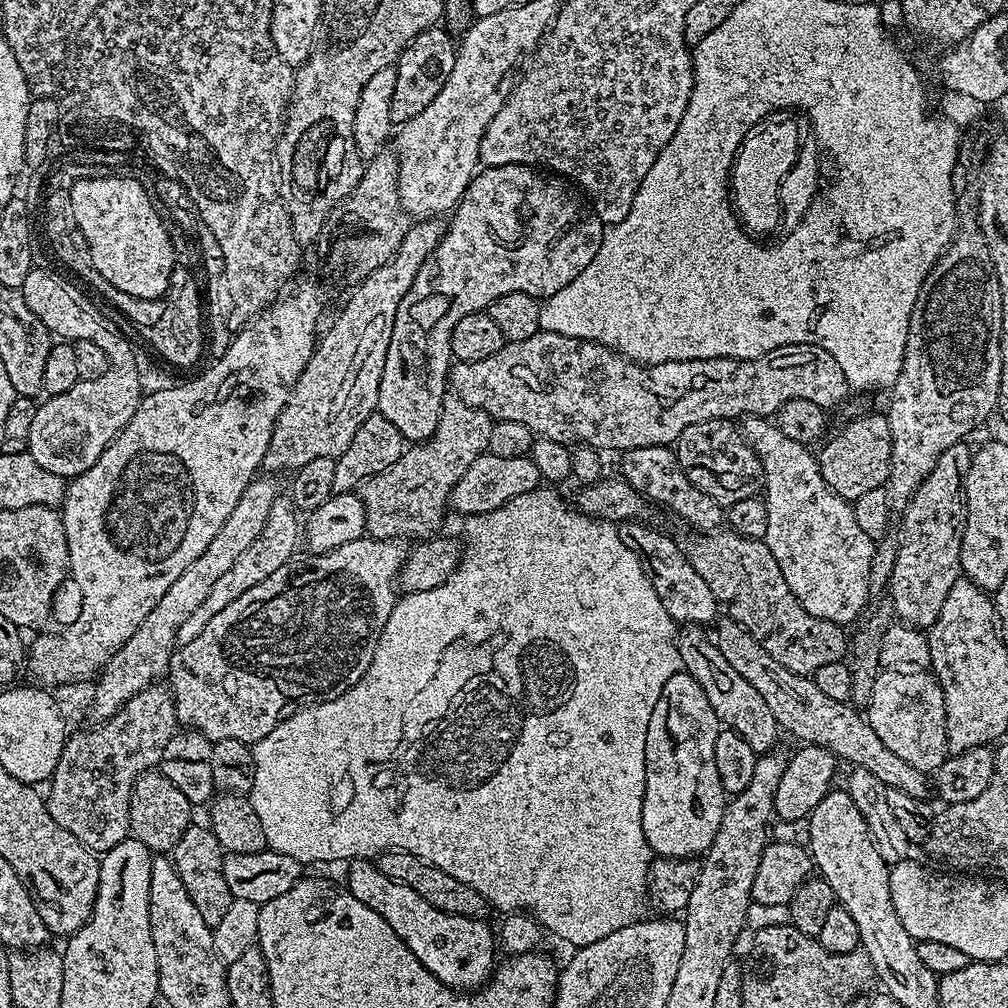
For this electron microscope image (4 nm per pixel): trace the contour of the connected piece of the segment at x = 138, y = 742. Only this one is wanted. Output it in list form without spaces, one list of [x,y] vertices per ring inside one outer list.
[[[163,683],[152,684],[134,694],[109,720],[92,727],[96,728],[73,736],[71,733],[65,739],[58,766],[47,785],[46,803],[50,818],[62,830],[70,830],[79,844],[103,854],[129,839],[130,794],[134,782],[143,772],[151,772],[159,765],[166,742],[178,730],[171,691]]]

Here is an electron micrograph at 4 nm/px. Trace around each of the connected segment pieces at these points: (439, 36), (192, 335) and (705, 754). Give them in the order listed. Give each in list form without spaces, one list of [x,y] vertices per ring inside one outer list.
[[[437,26],[422,30],[418,38],[409,42],[408,47],[395,62],[394,98],[390,98],[390,118],[393,125],[403,126],[410,118],[418,118],[434,98],[438,98],[438,90],[446,86],[446,78],[450,78],[450,70],[454,70],[454,58],[457,45],[453,33],[447,27]]]
[[[180,262],[173,263],[168,290],[162,297],[164,309],[162,318],[147,329],[146,336],[152,348],[168,364],[176,368],[192,368],[206,352],[206,320],[204,308],[200,305],[200,284],[192,277],[192,272]]]
[[[675,672],[666,681],[666,686],[662,686],[662,692],[680,692],[680,712],[660,712],[656,704],[648,728],[668,724],[668,720],[676,720],[680,728],[688,728],[688,720],[696,720],[700,728],[708,728],[708,748],[700,748],[700,756],[696,756],[696,760],[692,760],[684,748],[680,748],[680,756],[660,756],[660,752],[656,752],[656,756],[646,756],[642,834],[646,834],[646,842],[657,857],[681,860],[707,852],[722,822],[726,793],[722,782],[718,782],[718,766],[714,766],[714,742],[722,725],[714,714],[714,706],[710,706],[706,698],[706,690],[698,686],[689,672]]]

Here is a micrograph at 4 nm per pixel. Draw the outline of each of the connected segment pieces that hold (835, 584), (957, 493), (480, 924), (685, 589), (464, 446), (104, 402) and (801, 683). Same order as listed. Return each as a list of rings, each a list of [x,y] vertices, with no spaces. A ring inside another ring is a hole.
[[[763,416],[743,417],[742,431],[745,440],[762,462],[762,499],[766,510],[763,541],[770,546],[770,554],[774,554],[782,570],[782,578],[786,578],[786,586],[790,586],[800,605],[819,620],[829,620],[841,626],[851,625],[865,611],[864,603],[870,599],[868,579],[876,544],[859,528],[851,503],[843,500],[828,485],[826,478],[822,478],[819,459],[813,453],[811,456],[808,453],[811,451],[805,445],[794,442],[794,438],[786,438],[786,434],[782,434],[782,430],[771,419]]]
[[[964,442],[955,444],[940,455],[938,462],[934,462],[934,470],[930,470],[922,486],[918,486],[902,513],[904,525],[898,535],[896,565],[887,591],[890,593],[893,613],[903,623],[921,630],[931,629],[938,614],[942,614],[942,602],[946,602],[950,586],[954,586],[954,582],[962,576],[960,539],[968,513],[962,466],[971,464],[973,454],[973,449],[966,445]]]
[[[371,859],[353,860],[347,868],[347,892],[354,894],[358,902],[370,906],[374,914],[382,914],[382,918],[390,922],[390,930],[406,942],[414,958],[418,958],[418,962],[422,962],[438,982],[453,990],[475,990],[489,983],[497,963],[498,936],[488,920],[455,916],[430,906],[430,902],[426,902],[422,894],[414,894],[410,886],[402,886],[402,882],[386,878]]]
[[[621,521],[618,526],[619,537],[642,562],[643,572],[662,601],[662,606],[678,624],[709,625],[715,621],[718,605],[706,582],[691,566],[683,549],[666,534],[662,534],[641,521]],[[709,622],[709,624],[707,624]]]
[[[445,392],[440,421],[429,440],[413,443],[394,466],[360,485],[358,494],[366,510],[367,535],[401,542],[419,542],[437,535],[458,478],[470,470],[474,458],[488,452],[493,423],[491,416],[470,406],[470,402],[462,402],[456,392]]]
[[[33,266],[30,274],[26,274],[26,282],[22,282],[20,293],[26,306],[38,314],[42,326],[46,326],[53,337],[64,342],[89,340],[108,356],[112,384],[81,382],[66,390],[66,394],[48,396],[45,404],[37,407],[34,423],[30,426],[28,453],[34,462],[38,462],[42,470],[50,470],[50,474],[65,478],[80,476],[90,470],[98,458],[102,458],[102,450],[110,446],[112,439],[129,424],[140,408],[142,391],[136,356],[132,353],[131,342],[123,340],[104,321],[103,314],[96,312],[95,306],[84,297],[83,290],[63,280],[58,273]]]
[[[717,619],[714,624],[714,639],[718,650],[722,650],[722,658],[726,658],[726,662],[730,662],[730,666],[734,666],[734,670],[738,670],[738,674],[742,674],[742,678],[746,678],[746,682],[750,682],[758,694],[762,694],[766,706],[770,706],[770,714],[774,714],[777,725],[783,731],[785,728],[794,739],[800,740],[796,742],[801,745],[829,748],[833,756],[841,761],[849,760],[850,765],[865,768],[887,789],[902,790],[902,794],[910,794],[910,798],[929,799],[929,773],[909,766],[903,758],[898,758],[898,754],[892,753],[882,738],[874,734],[867,715],[859,707],[851,703],[834,702],[834,698],[818,690],[815,679],[794,674],[782,666],[782,662],[770,658],[770,654],[766,654],[766,650],[762,650],[762,646],[750,638],[750,634],[737,620],[723,619]]]

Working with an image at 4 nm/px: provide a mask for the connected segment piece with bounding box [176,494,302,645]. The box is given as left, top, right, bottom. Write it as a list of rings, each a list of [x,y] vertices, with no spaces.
[[[284,494],[277,495],[274,506],[270,506],[270,518],[266,518],[266,526],[262,526],[262,534],[258,534],[258,538],[254,538],[254,542],[246,546],[242,558],[238,558],[238,562],[234,562],[234,566],[230,566],[230,570],[226,570],[226,574],[222,574],[222,578],[214,582],[214,590],[210,590],[210,598],[206,598],[206,602],[202,602],[202,606],[198,606],[198,610],[194,610],[194,614],[190,614],[190,618],[186,618],[182,626],[178,626],[177,645],[194,642],[194,638],[198,638],[202,630],[206,630],[206,622],[210,622],[210,618],[214,618],[218,610],[226,610],[226,606],[230,606],[234,598],[242,598],[242,594],[246,594],[250,586],[258,586],[258,582],[266,582],[266,578],[270,578],[270,574],[274,574],[278,566],[293,559],[295,552],[292,551],[296,548],[296,540],[298,544],[302,536],[302,524],[301,521],[296,521],[296,516],[298,517],[298,509],[291,499]]]

